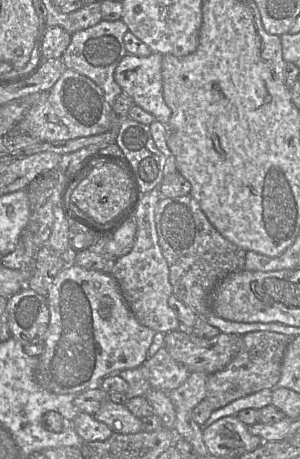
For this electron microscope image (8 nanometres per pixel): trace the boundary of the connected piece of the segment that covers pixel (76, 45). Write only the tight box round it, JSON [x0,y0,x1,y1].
[61,20,128,108]

